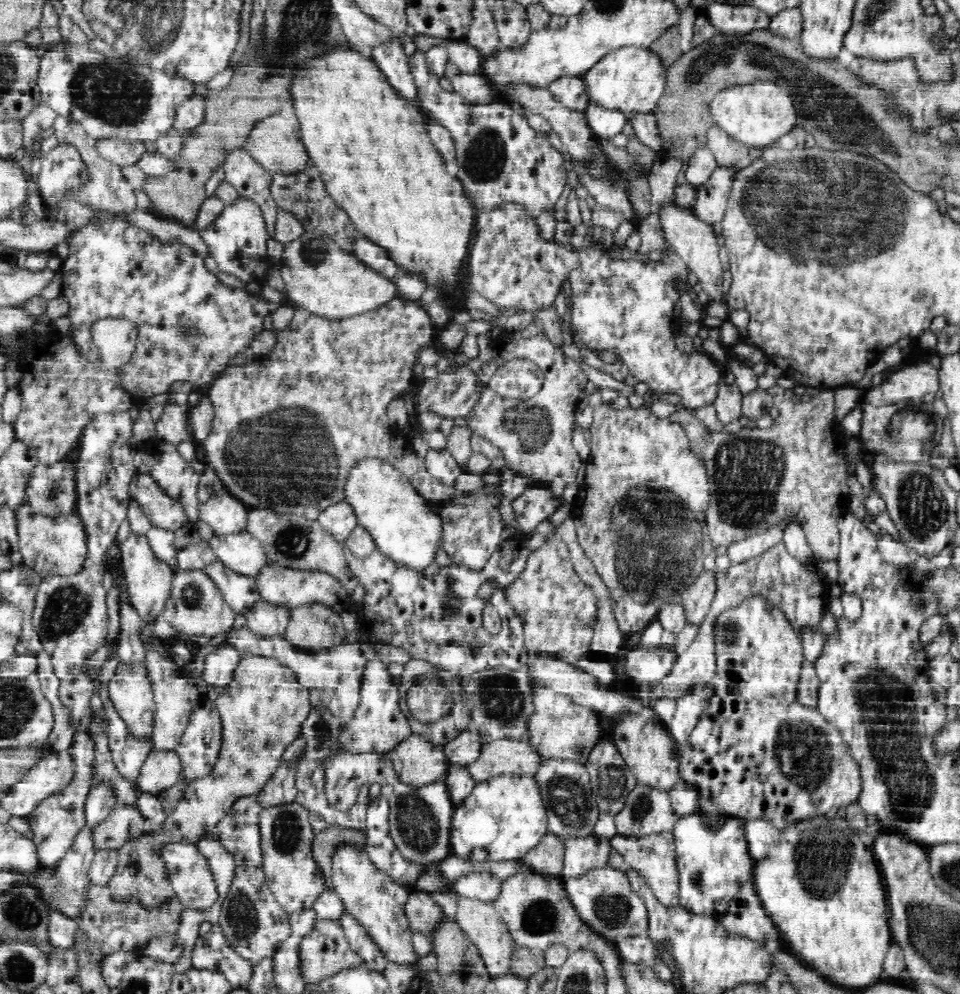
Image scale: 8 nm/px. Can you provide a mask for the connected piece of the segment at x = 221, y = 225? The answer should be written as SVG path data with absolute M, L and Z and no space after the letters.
M244 197L227 205L214 222L214 226L200 231L200 235L209 246L211 257L219 265L219 270L246 283L263 283L272 268L278 266L278 259L268 254L267 233L262 209L257 202Z

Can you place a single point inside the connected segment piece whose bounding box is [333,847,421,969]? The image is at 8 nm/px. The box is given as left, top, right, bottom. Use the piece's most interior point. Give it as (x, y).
(368, 895)

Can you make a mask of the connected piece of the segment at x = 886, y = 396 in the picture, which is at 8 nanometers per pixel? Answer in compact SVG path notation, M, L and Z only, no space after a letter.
M926 361L914 366L905 364L900 372L892 374L880 386L870 388L863 395L863 401L874 406L895 405L899 402L932 403L939 390L938 373Z

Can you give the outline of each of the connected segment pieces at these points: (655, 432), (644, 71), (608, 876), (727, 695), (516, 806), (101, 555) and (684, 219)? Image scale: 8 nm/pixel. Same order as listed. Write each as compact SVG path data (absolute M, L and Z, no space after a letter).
M602 403L593 408L593 420L589 428L592 438L590 438L590 456L586 462L586 476L580 485L578 497L572 504L572 515L578 520L578 538L584 552L589 555L590 560L596 566L596 571L610 594L616 600L617 608L615 619L620 630L624 634L641 632L656 621L658 611L664 604L680 601L680 595L704 573L702 558L710 554L714 549L711 542L709 526L706 524L706 512L710 508L711 491L709 478L704 462L692 451L691 442L683 431L683 428L676 423L669 422L668 419L660 419L652 413L649 405L644 405L637 409L632 407L618 410L610 405Z
M630 45L609 52L581 77L590 100L626 115L652 111L665 90L664 74L658 55L649 48Z
M609 865L590 868L575 877L559 876L564 893L575 908L580 919L611 944L619 938L634 938L646 935L648 916L642 899L634 892L631 879L624 868L614 869Z
M720 682L720 692L716 693L716 698L712 698L712 714L708 714L708 718L704 718L704 722L700 722L700 726L696 726L696 730L692 732L692 738L688 740L686 750L680 751L679 769L681 778L687 783L693 784L697 789L699 810L704 810L708 814L728 814L728 816L741 820L742 818L762 818L773 822L783 831L791 828L791 826L798 825L799 822L824 816L832 808L859 804L860 797L863 794L863 778L859 765L848 752L847 744L841 737L840 731L832 728L819 712L814 712L814 710L810 710L802 704L776 706L776 702L748 702L744 698L734 698L732 690L726 690L726 685L728 684Z
M506 775L501 777L489 778L486 782L477 783L472 791L472 794L461 804L456 806L455 813L453 814L453 831L452 831L452 844L453 854L456 857L460 857L465 861L492 861L492 862L506 862L506 861L519 861L529 850L535 848L540 844L540 841L549 834L549 820L547 813L547 806L543 801L543 794L541 793L538 783L535 778L530 775Z
M102 413L93 419L91 425L85 430L81 442L73 455L75 466L75 481L77 485L77 502L75 513L81 518L86 531L86 559L78 574L69 576L52 575L43 579L39 586L39 593L35 600L33 623L44 650L50 655L54 672L60 679L60 700L64 705L72 707L76 731L88 730L88 718L92 716L90 700L90 688L92 683L84 673L84 660L86 656L104 644L108 632L108 606L106 605L106 590L102 585L104 578L107 554L114 546L116 535L120 525L127 520L129 508L128 488L130 480L136 475L133 457L137 453L138 439L134 435L134 420L125 413L108 414Z
M670 201L666 206L658 210L663 215L664 231L667 232L667 239L672 243L680 258L687 264L691 274L696 276L696 282L700 283L704 292L708 294L711 301L720 301L724 299L724 265L720 260L720 246L718 238L713 232L713 228L692 214L690 210L682 211Z

